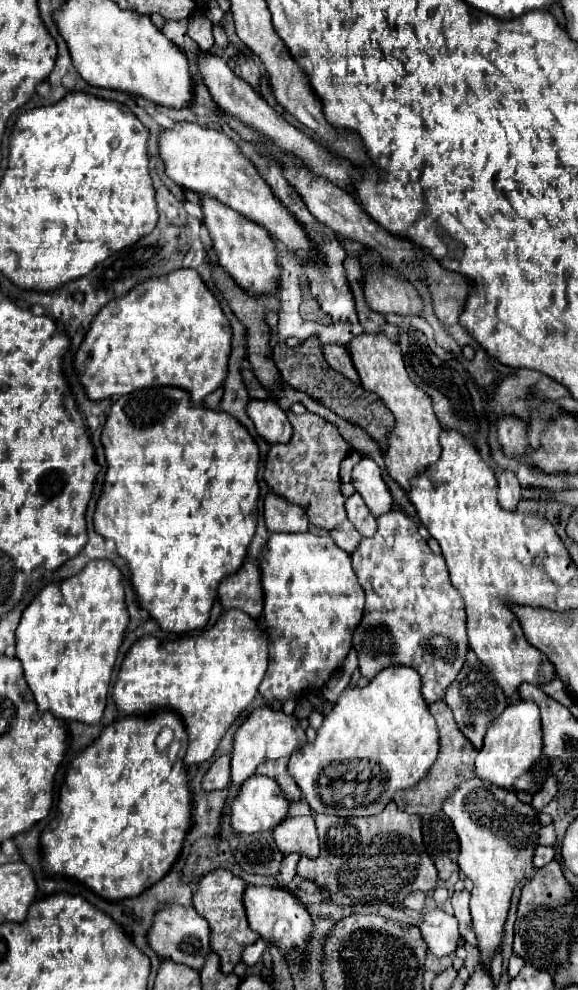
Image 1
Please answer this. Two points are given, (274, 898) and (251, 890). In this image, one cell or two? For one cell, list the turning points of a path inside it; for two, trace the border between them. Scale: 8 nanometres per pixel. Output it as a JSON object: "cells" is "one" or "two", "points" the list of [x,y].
{"cells":"one","points":[[262,898]]}

